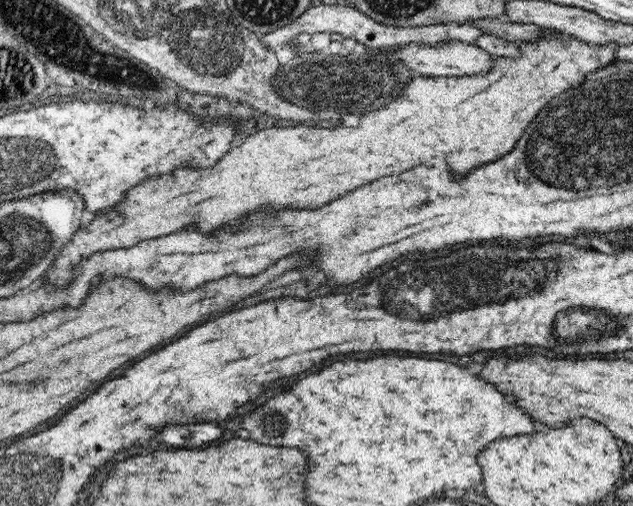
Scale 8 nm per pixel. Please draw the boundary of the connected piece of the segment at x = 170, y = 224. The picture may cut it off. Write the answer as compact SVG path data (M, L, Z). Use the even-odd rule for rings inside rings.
M556 32L555 36L532 43L516 43L521 49L521 56L510 59L493 57L493 70L485 74L462 76L459 78L431 78L415 74L405 85L403 92L378 109L366 115L354 115L350 112L342 116L343 127L334 129L314 129L314 127L274 127L263 129L256 135L244 139L240 147L231 147L224 159L210 169L178 169L174 175L160 179L148 179L128 191L126 201L114 211L96 215L86 227L72 237L72 241L56 257L54 267L46 273L46 281L56 287L66 287L72 279L72 269L80 263L82 257L88 257L96 251L132 247L144 239L164 237L184 225L196 221L198 227L208 233L216 231L222 225L236 225L240 219L246 219L252 211L260 207L278 209L278 207L322 207L333 199L371 184L377 179L399 174L428 161L434 161L434 155L440 153L454 169L454 173L466 173L480 163L500 159L512 151L516 141L538 111L556 95L582 83L587 74L596 69L609 66L616 59L616 44L599 46L582 42L566 34Z

